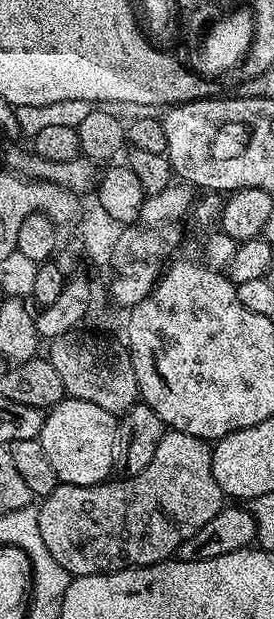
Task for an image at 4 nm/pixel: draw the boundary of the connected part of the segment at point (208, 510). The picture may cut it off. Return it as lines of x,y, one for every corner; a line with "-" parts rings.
166,433
155,449
155,457
151,457
151,461
138,475
125,475
120,477
121,479
113,477
106,482
96,483
90,487
58,482
57,488
49,495
44,496
37,507
39,534
43,537
43,545
47,545
47,553
51,553
51,557
55,557
57,564
73,577
110,575
112,571
125,571
128,567
154,567
157,563
172,560
176,556
177,550
183,545
183,541
187,541
187,537
194,535
198,529
203,529
203,525
207,525
207,521
211,521
211,517
215,517
215,513
219,513
221,508
226,506
227,496
219,489
219,481
215,481
215,473
211,469
212,456
213,448
206,440
180,433

